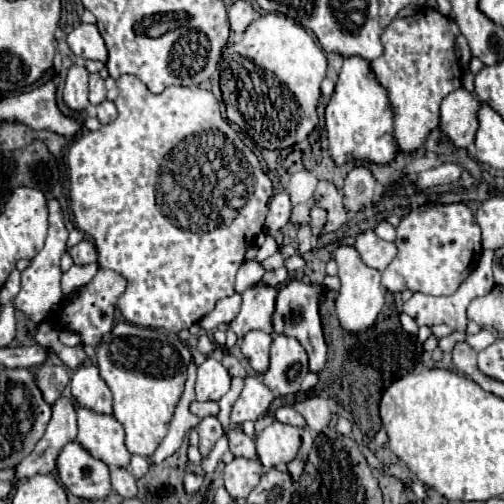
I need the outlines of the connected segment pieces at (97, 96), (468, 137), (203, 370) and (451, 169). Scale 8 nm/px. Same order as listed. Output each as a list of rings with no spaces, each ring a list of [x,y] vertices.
[[[89,75],[89,101],[91,105],[99,105],[101,101],[105,101],[105,83],[101,79],[101,75]]]
[[[465,89],[449,93],[441,103],[439,131],[455,147],[469,149],[477,131],[477,107],[479,101]]]
[[[207,357],[199,369],[197,369],[197,401],[219,401],[231,385],[231,377],[227,369],[215,361],[213,357]]]
[[[445,163],[445,165],[439,165],[439,167],[435,167],[435,169],[429,169],[429,171],[419,173],[413,185],[415,185],[419,191],[423,191],[423,189],[429,189],[429,187],[455,183],[455,181],[459,179],[459,175],[461,175],[461,167],[459,167],[459,165]]]

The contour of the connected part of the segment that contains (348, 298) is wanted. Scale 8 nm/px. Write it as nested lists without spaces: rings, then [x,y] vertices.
[[[351,245],[337,247],[335,261],[339,265],[339,279],[341,279],[341,289],[339,289],[339,297],[337,297],[339,323],[347,333],[361,335],[375,323],[375,319],[385,303],[385,289],[381,287],[381,273],[373,271],[371,267],[365,267],[361,263],[361,259],[357,259],[357,251],[353,251]]]

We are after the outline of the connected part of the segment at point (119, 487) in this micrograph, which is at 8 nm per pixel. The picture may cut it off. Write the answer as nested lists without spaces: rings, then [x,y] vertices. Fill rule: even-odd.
[[[111,469],[111,483],[113,491],[119,493],[123,499],[131,499],[137,495],[135,477],[127,469]]]

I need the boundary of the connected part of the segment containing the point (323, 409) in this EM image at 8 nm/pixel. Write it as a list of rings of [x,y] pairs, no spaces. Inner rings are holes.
[[[309,397],[305,401],[295,403],[295,409],[305,417],[307,425],[315,431],[323,431],[333,415],[329,409],[329,399],[325,397]]]

